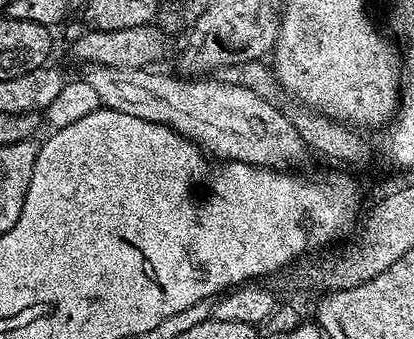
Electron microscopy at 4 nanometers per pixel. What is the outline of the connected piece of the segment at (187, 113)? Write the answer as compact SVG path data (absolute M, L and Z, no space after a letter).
M86 64L80 69L80 79L86 80L99 94L102 106L155 122L185 136L214 161L243 162L257 168L288 169L307 152L304 141L291 122L270 103L241 85L231 85L219 78L180 78L164 76L161 70L136 68L115 70Z

